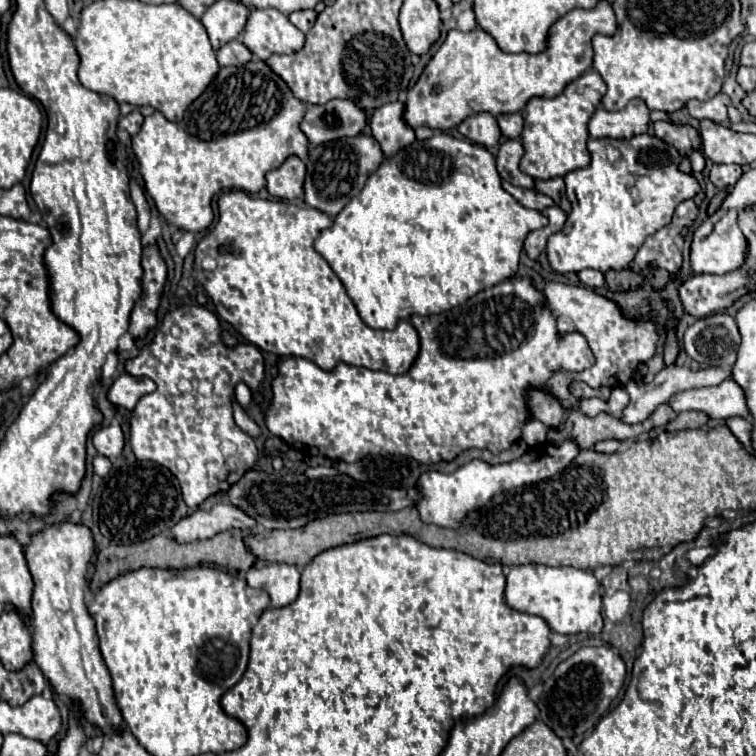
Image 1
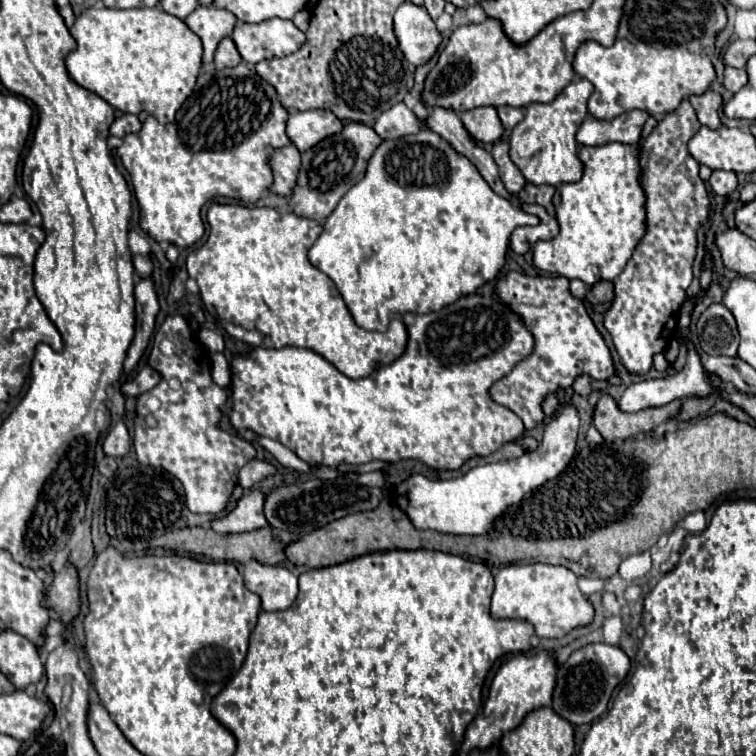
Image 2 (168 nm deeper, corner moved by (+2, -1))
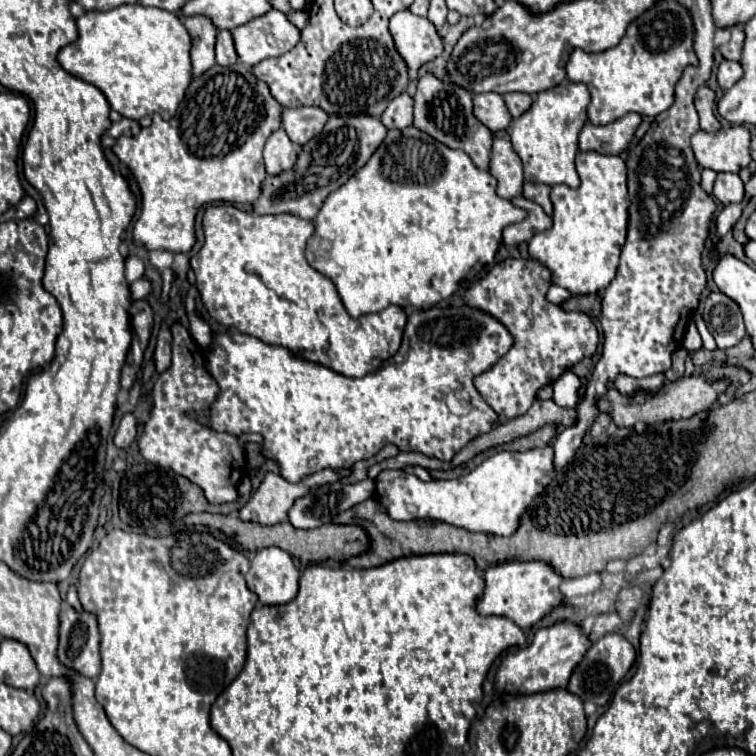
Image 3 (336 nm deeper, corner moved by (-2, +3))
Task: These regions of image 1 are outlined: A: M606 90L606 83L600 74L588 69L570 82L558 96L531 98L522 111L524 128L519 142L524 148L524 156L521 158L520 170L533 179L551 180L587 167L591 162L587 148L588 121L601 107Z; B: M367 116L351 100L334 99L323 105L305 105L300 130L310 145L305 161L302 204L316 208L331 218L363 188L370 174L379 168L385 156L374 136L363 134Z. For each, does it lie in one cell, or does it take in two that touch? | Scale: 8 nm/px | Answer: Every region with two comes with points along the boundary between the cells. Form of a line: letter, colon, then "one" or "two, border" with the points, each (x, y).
A: one
B: two, border (361, 133), (335, 139), (310, 146)

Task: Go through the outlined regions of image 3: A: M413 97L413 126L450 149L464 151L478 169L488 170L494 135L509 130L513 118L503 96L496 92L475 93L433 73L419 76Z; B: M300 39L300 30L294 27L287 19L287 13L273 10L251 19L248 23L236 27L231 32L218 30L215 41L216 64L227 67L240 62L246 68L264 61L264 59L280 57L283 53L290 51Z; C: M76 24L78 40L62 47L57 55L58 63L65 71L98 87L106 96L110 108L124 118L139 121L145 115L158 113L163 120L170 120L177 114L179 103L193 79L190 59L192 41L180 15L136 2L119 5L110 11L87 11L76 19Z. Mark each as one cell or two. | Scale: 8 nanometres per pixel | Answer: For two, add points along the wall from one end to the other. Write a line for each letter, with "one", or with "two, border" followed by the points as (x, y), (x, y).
A: two, border (473, 94), (472, 112), (493, 135)
B: two, border (231, 32), (233, 46), (239, 61)
C: one

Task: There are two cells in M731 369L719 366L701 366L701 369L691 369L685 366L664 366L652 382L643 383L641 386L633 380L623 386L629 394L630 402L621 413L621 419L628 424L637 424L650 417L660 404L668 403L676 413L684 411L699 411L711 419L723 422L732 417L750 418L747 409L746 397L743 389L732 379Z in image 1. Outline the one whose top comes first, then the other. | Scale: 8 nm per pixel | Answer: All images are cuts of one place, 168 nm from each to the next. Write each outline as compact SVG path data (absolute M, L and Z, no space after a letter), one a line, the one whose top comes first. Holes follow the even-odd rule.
M664 366L652 382L643 383L641 386L635 384L633 380L627 382L623 386L624 391L629 394L630 402L628 403L627 408L621 413L621 419L623 422L628 424L637 424L646 420L650 417L650 414L654 413L654 410L660 406L660 404L667 403L674 394L679 394L686 390L709 387L709 386L718 386L721 382L731 378L731 369L719 366L701 366L701 369L691 369L685 366Z
M732 377L718 386L686 390L674 394L667 402L676 413L699 411L723 422L732 417L750 418L743 389Z

